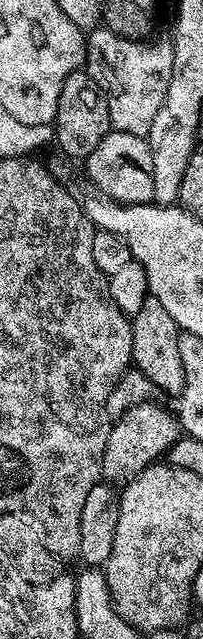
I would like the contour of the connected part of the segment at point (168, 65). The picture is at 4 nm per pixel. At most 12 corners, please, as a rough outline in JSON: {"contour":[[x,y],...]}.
{"contour":[[86,35],[84,70],[115,131],[149,136],[172,73],[169,38]]}

